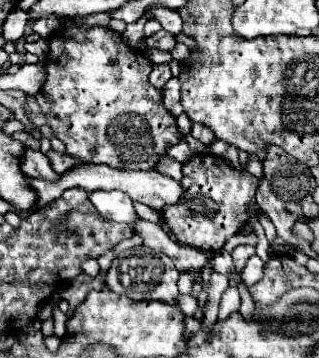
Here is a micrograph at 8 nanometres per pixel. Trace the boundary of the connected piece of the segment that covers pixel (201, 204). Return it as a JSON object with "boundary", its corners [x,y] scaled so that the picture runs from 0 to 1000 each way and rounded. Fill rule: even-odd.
{"boundary":[[[605,433],[586,455],[574,455],[574,500],[567,500],[574,545],[561,567],[524,573],[505,595],[542,656],[561,679],[586,679],[624,701],[687,701],[718,662],[749,645],[749,628],[774,612],[774,573],[799,556],[806,494],[774,478],[749,483],[718,466],[718,455],[674,433]],[[580,539],[586,578],[580,578]]]}

